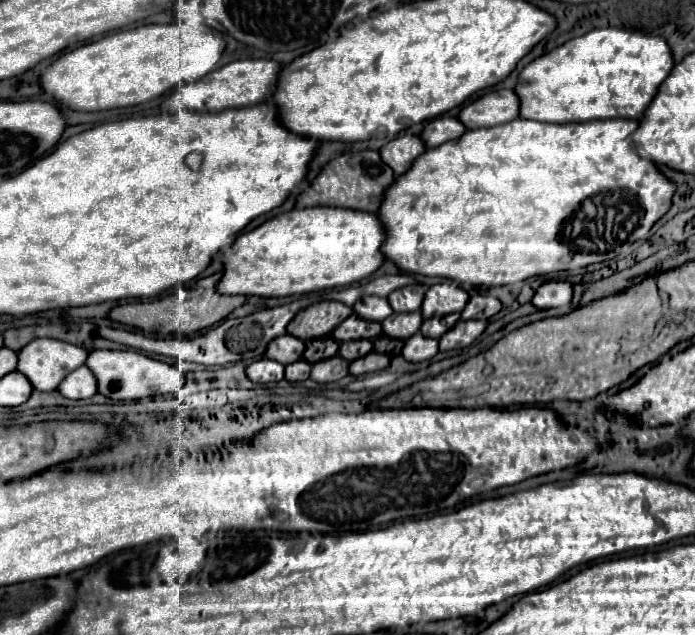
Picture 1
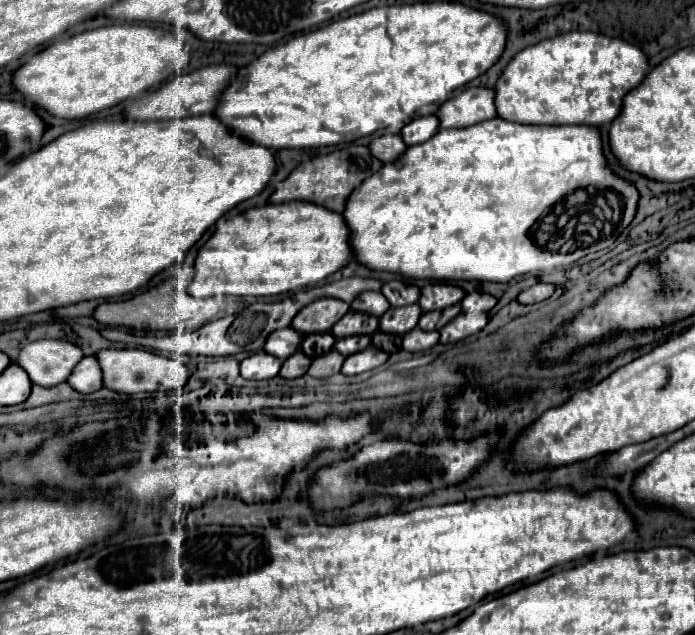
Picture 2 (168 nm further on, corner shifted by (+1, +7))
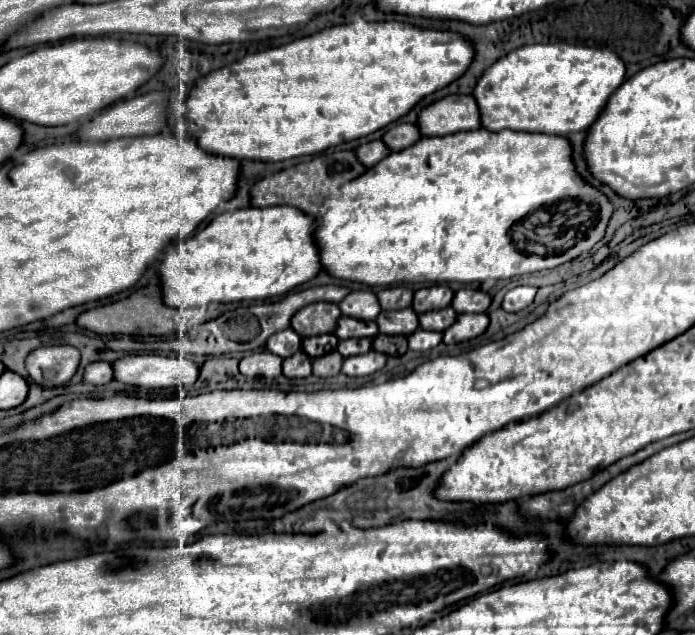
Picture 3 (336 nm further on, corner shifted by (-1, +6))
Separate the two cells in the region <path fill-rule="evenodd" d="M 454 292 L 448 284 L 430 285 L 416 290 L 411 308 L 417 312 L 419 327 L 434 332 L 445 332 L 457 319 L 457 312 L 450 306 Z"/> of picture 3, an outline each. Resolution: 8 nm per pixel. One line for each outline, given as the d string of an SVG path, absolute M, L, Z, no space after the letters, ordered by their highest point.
M448 284L430 285L416 290L413 294L411 308L417 315L423 312L441 310L452 303L454 292Z
M447 306L447 308L441 308L441 310L423 312L418 315L418 319L419 327L443 333L451 324L454 324L457 319L457 312L452 306Z

